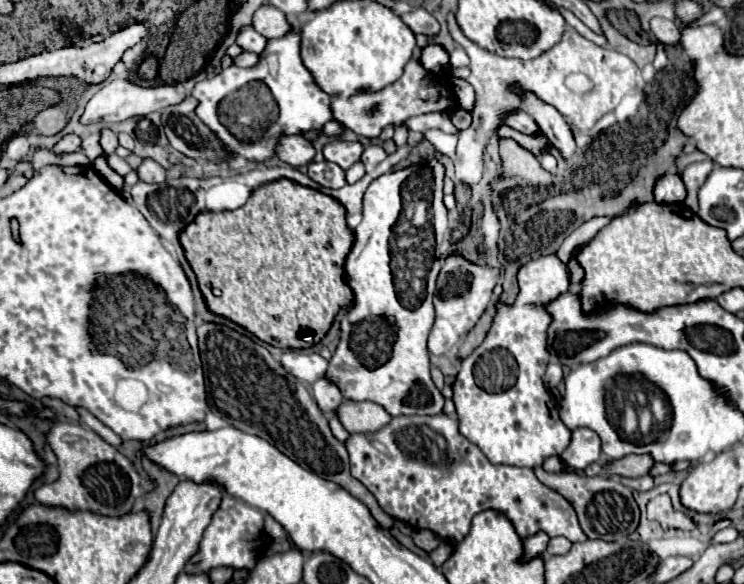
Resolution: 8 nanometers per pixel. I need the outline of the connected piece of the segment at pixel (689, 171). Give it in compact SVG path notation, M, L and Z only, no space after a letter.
M702 160L702 162L694 162L694 164L686 166L684 172L680 174L687 191L684 205L694 213L698 211L698 188L704 184L704 180L706 180L708 174L712 172L712 168L714 168L712 160Z

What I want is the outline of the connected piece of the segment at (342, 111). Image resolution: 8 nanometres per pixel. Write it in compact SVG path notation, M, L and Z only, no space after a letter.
M416 50L410 62L404 66L404 74L390 86L378 90L378 92L358 92L350 98L344 96L334 96L330 110L332 110L332 120L342 124L344 128L356 132L358 136L364 138L378 138L386 126L404 126L408 118L430 114L430 112L450 112L458 106L454 92L448 82L444 82L446 76L432 76L430 70L426 70L420 62L420 52Z

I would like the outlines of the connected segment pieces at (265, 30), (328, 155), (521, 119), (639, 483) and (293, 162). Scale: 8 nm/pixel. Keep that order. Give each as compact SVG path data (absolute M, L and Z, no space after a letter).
M262 6L254 14L254 30L266 38L282 38L292 32L292 24L286 14L274 6Z
M330 138L330 142L324 146L322 154L328 162L334 162L334 164L342 166L342 170L348 170L354 162L360 160L364 148L366 146L362 142L346 142L342 138Z
M518 112L518 114L508 116L506 124L508 124L510 128L522 132L522 134L528 134L528 136L534 136L534 134L540 132L540 128L538 128L538 124L534 122L534 118L532 118L530 114L526 114L526 112Z
M642 476L642 478L636 478L636 480L624 480L626 486L630 486L632 490L650 490L654 488L654 480L650 476Z
M298 134L280 136L274 152L282 162L286 162L286 164L290 164L294 168L306 166L306 164L310 164L314 160L312 144L304 136L298 136Z

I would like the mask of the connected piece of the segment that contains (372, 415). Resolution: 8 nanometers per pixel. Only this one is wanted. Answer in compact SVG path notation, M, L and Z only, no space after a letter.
M342 400L342 404L336 408L336 418L352 434L352 432L376 432L376 428L388 424L392 416L388 416L388 412L384 412L384 408L380 408L374 402Z

